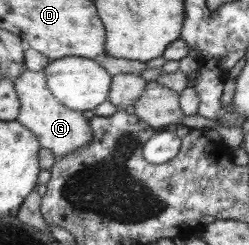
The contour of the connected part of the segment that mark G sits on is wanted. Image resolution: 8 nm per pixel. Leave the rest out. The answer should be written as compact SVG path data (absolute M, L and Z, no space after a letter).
M26 68L16 80L16 91L21 101L17 120L30 132L34 132L34 136L40 140L41 148L50 149L57 160L92 142L94 136L89 120L82 115L83 112L68 108L53 95L47 84L47 74L43 70L32 71Z

